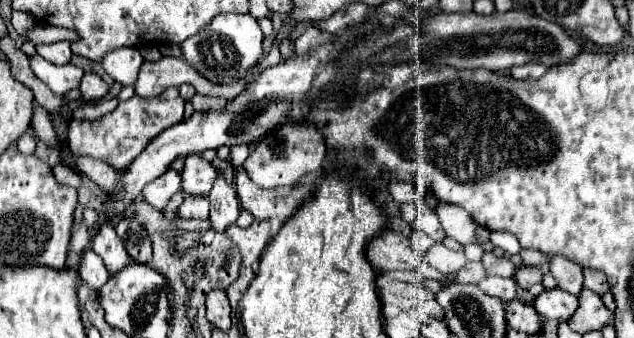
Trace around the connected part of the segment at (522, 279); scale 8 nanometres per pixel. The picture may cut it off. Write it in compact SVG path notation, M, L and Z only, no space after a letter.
M519 266L519 268L515 268L513 278L515 278L515 282L517 282L517 286L519 286L519 288L529 290L531 286L535 286L535 284L539 284L539 282L541 282L543 274L541 274L541 270L539 270L539 268Z

